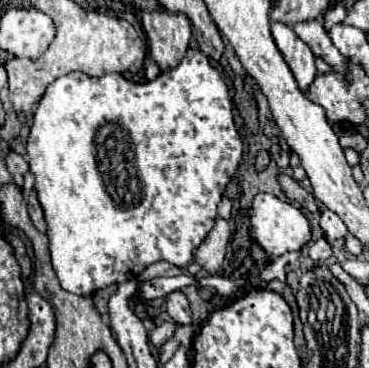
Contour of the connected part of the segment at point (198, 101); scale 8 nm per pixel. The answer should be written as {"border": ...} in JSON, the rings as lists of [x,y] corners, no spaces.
{"border":[[[187,50],[185,58],[179,66],[161,72],[155,80],[145,84],[135,84],[121,74],[105,74],[101,78],[87,76],[83,72],[71,72],[49,84],[47,92],[39,100],[39,106],[33,114],[33,126],[27,140],[29,166],[35,174],[35,190],[39,196],[39,204],[47,222],[47,238],[51,264],[59,278],[59,284],[77,296],[91,296],[93,292],[107,288],[111,284],[121,284],[125,280],[137,278],[143,268],[167,260],[179,268],[185,268],[193,260],[193,252],[207,238],[209,230],[217,218],[217,202],[221,200],[227,182],[237,170],[237,164],[243,156],[243,142],[233,122],[233,104],[229,98],[229,88],[219,76],[219,72],[209,64],[209,58],[201,50]]]}

